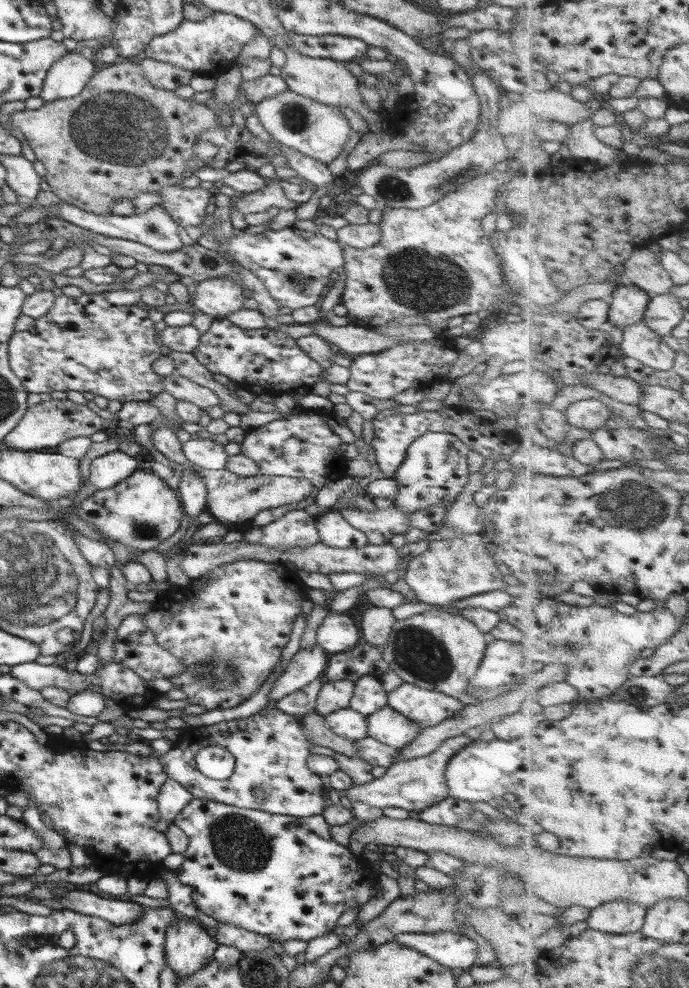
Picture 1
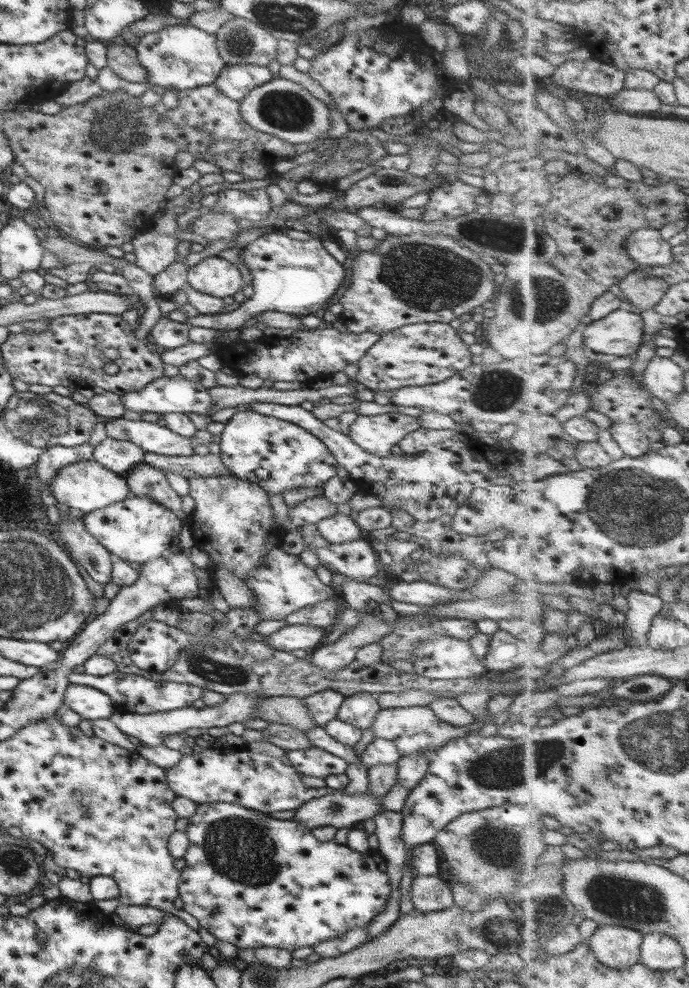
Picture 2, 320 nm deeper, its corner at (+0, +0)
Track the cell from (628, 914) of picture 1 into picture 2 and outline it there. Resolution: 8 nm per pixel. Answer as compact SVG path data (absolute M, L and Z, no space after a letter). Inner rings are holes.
M599 925L589 938L595 956L611 968L634 966L642 959L644 934L624 926Z

